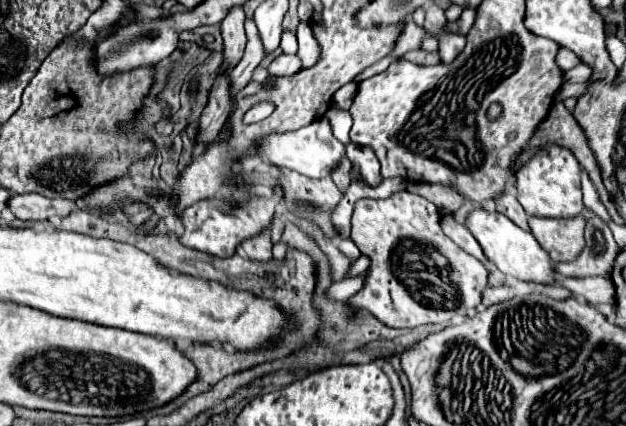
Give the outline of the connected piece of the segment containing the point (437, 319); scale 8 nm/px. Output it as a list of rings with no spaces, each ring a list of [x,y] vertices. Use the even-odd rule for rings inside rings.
[[[398,191],[388,199],[356,201],[352,213],[352,241],[356,243],[360,253],[370,259],[370,265],[366,269],[364,287],[346,303],[350,307],[372,313],[384,325],[416,327],[422,323],[442,323],[452,319],[454,315],[466,315],[470,309],[476,309],[480,305],[482,289],[488,285],[486,267],[442,233],[438,207],[424,197],[408,191]]]

